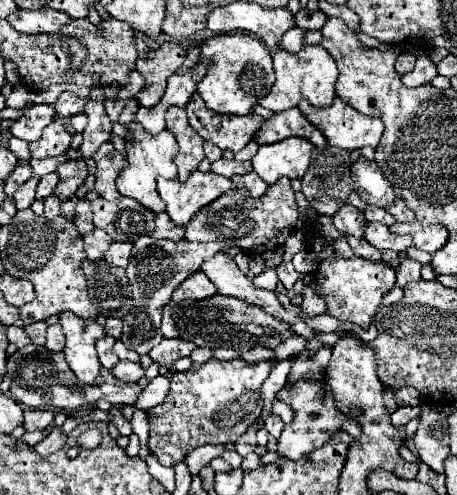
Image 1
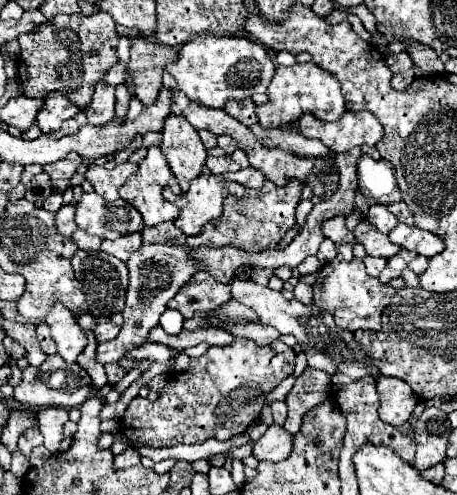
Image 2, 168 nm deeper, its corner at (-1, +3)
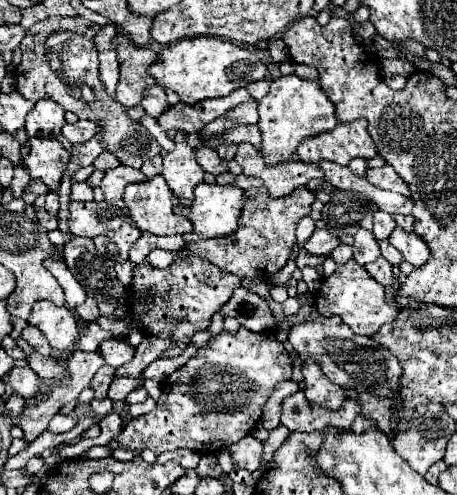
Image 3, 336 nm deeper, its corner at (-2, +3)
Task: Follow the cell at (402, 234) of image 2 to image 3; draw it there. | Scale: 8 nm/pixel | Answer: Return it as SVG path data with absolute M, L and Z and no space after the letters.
M396 227L392 231L392 235L388 237L388 241L402 253L404 261L410 263L410 265L414 265L414 267L424 265L426 259L428 259L428 255L430 255L428 245L424 245L424 241L416 233L406 233L400 227Z

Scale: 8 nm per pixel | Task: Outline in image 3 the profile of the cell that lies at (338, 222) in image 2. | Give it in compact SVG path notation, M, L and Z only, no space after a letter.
M316 229L314 235L304 243L304 249L310 253L310 255L316 255L316 257L326 257L334 247L338 247L340 241L338 237L330 237L330 233L326 233L326 229Z

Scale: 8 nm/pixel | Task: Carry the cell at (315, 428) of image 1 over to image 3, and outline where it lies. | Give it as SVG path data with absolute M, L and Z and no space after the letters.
M246 435L234 445L228 447L232 455L232 463L236 469L246 469L254 473L260 467L260 457L262 457L262 443L256 441L256 437Z

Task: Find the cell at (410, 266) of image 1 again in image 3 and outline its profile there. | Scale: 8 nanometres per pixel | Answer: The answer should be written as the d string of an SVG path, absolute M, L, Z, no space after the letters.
M380 241L378 245L380 245L380 251L382 251L382 257L384 257L388 263L392 263L392 265L400 265L400 263L402 263L402 255L400 255L388 241Z

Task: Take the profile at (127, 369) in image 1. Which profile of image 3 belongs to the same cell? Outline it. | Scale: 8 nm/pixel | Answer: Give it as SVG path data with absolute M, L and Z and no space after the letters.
M102 365L98 369L98 373L92 377L90 381L90 389L94 391L94 399L104 399L106 393L108 393L108 387L112 383L112 375L114 375L114 369L110 369L108 365Z

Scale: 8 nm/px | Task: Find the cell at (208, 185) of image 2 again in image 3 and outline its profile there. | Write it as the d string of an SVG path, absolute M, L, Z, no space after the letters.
M202 183L194 189L194 203L188 219L194 225L192 233L184 235L186 243L212 237L228 237L238 229L244 191L234 185Z

